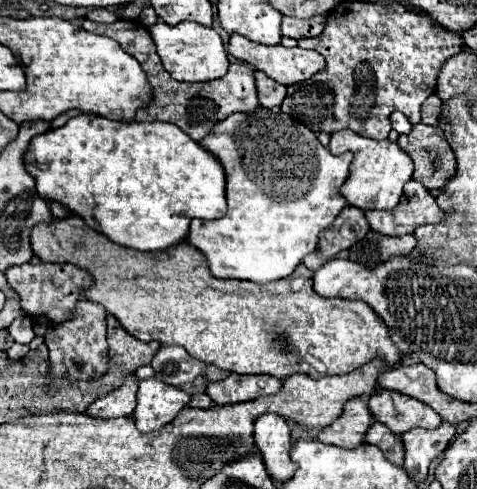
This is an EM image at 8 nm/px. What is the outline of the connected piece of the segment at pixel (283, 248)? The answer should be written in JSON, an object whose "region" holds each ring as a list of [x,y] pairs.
{"region":[[[258,106],[258,110],[250,114],[232,114],[214,126],[214,130],[206,134],[200,144],[214,158],[218,158],[224,168],[228,210],[220,220],[192,220],[186,242],[206,254],[208,268],[216,278],[238,278],[258,284],[288,278],[302,262],[302,258],[316,250],[318,232],[330,228],[334,218],[346,206],[346,200],[340,194],[340,186],[348,178],[352,154],[330,154],[330,150],[320,144],[316,132],[312,132],[308,126],[296,122],[280,108],[268,110],[264,106]]]}

